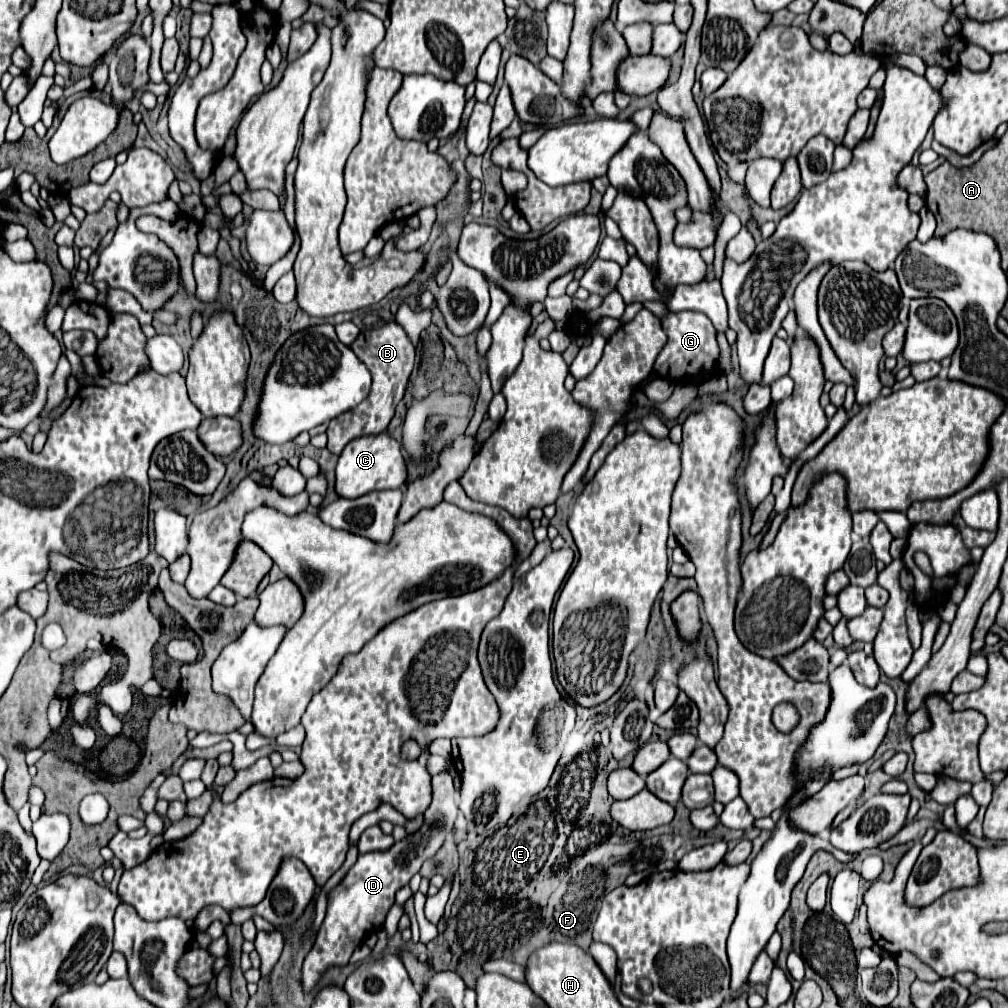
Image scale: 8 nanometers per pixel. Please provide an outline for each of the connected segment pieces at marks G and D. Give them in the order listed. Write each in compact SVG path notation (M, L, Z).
M669 311L665 313L665 317L661 317L661 327L667 333L667 343L653 365L653 373L657 377L669 379L673 383L683 383L717 371L721 351L717 345L717 331L711 319L707 319L699 311L679 311L679 313Z
M441 773L431 779L433 799L431 805L423 813L423 825L419 831L409 833L405 839L391 845L391 835L385 835L379 825L367 827L359 837L359 857L357 863L347 871L343 881L329 893L329 907L325 921L317 933L315 945L305 957L303 963L303 987L305 991L311 991L311 987L319 981L321 973L329 965L347 965L353 949L363 943L365 933L381 929L385 915L389 907L395 903L395 893L411 881L415 873L419 873L419 867L425 863L425 859L431 859L435 851L443 845L447 833L453 829L457 819L457 801L455 801L455 789L449 775Z

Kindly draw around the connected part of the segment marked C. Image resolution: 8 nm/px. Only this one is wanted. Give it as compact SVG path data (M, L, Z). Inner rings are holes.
M381 433L377 437L361 437L351 441L339 457L339 463L335 469L335 491L339 497L357 499L371 491L399 489L405 481L405 475L407 475L405 459L401 455L399 441L391 439L387 433Z

